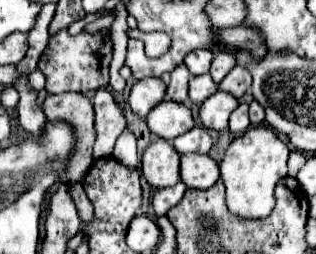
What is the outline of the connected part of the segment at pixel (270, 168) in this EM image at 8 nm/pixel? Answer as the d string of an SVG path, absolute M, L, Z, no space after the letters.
M252 127L230 143L220 161L220 179L226 187L226 205L230 213L242 219L264 219L270 215L274 209L274 187L288 173L288 153L288 145L268 127Z

